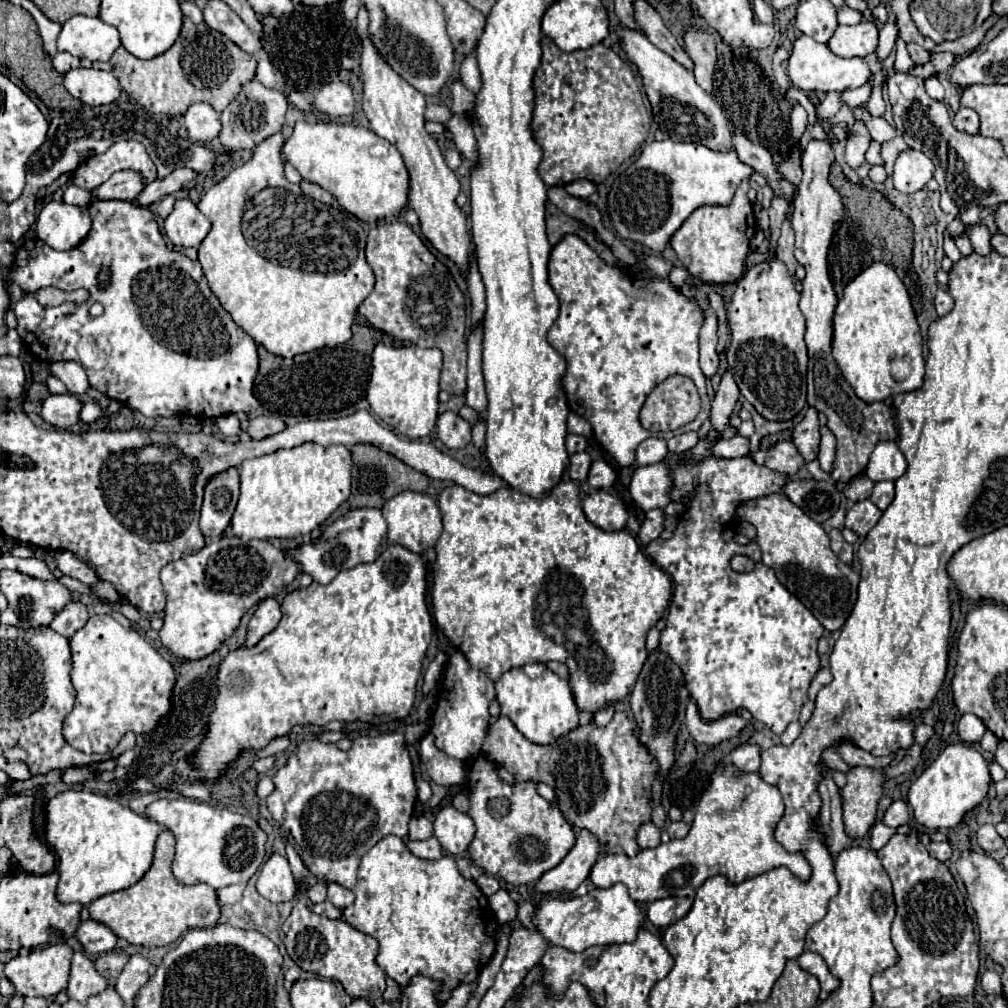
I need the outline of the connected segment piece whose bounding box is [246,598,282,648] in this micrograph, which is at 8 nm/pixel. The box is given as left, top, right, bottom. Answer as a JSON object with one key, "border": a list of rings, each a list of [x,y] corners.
{"border":[[[266,598],[250,618],[246,646],[252,648],[262,636],[266,636],[266,632],[272,632],[278,626],[280,618],[282,618],[280,604],[274,598]]]}

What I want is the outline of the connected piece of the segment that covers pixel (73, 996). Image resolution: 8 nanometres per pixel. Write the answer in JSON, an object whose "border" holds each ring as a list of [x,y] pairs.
{"border":[[[74,952],[70,982],[66,986],[66,994],[70,1000],[86,1004],[86,1000],[108,988],[108,980],[94,972],[92,960],[84,952]]]}

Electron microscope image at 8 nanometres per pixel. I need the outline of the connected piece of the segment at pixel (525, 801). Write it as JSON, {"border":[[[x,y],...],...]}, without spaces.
{"border":[[[484,754],[470,758],[464,766],[468,772],[466,790],[470,792],[468,816],[476,824],[474,840],[468,846],[472,862],[480,866],[486,874],[502,878],[516,888],[538,880],[544,872],[558,866],[576,842],[574,828],[568,824],[558,804],[544,800],[536,790],[536,782],[532,780],[514,784],[502,782],[498,778],[500,764]]]}

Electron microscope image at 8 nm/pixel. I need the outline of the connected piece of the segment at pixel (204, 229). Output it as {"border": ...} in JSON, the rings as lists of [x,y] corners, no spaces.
{"border":[[[180,198],[176,200],[172,214],[164,220],[164,230],[172,244],[184,248],[188,246],[198,248],[200,242],[210,232],[210,222],[192,200]]]}

